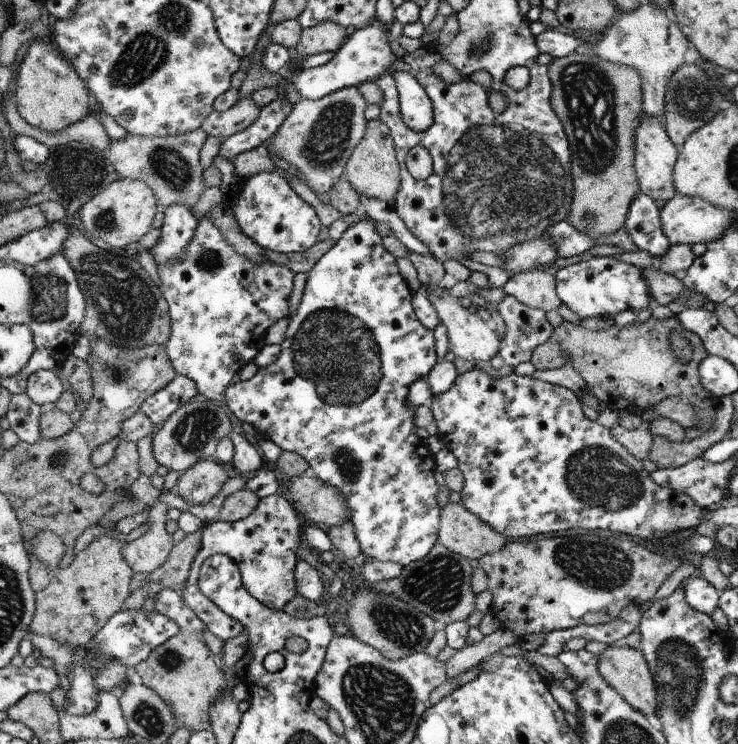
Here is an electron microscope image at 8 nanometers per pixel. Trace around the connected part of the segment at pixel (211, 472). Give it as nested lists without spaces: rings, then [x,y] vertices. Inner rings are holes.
[[[201,460],[180,474],[175,493],[190,505],[206,504],[228,480],[228,474],[218,460]]]

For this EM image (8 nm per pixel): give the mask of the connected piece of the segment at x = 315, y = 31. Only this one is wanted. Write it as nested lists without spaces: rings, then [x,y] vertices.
[[[326,21],[311,29],[302,29],[293,53],[306,58],[320,52],[336,52],[346,41],[349,32],[334,21]]]

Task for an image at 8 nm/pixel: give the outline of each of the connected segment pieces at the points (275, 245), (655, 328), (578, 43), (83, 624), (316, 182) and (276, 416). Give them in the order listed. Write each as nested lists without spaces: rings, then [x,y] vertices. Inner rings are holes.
[[[280,169],[255,174],[241,181],[241,187],[238,189],[238,196],[232,198],[228,205],[236,213],[245,235],[266,251],[293,255],[308,250],[312,244],[318,242],[322,226],[316,216],[316,210],[294,192]]]
[[[676,316],[663,321],[654,318],[645,323],[635,322],[625,328],[612,325],[603,331],[589,331],[579,324],[563,321],[562,325],[553,329],[550,338],[543,344],[538,345],[531,356],[531,362],[539,371],[559,369],[563,367],[566,360],[572,362],[572,366],[585,377],[588,392],[592,393],[600,402],[604,402],[612,410],[621,412],[626,410],[633,414],[642,414],[668,397],[684,398],[694,408],[695,424],[693,428],[702,434],[707,433],[713,427],[713,421],[717,416],[720,399],[707,391],[702,384],[699,375],[700,363],[708,356],[702,339],[696,334],[685,330]],[[672,336],[680,336],[680,344],[672,344]],[[686,348],[686,360],[682,360]]]
[[[547,29],[535,38],[537,49],[542,54],[550,54],[554,59],[568,56],[576,50],[582,51],[582,46],[588,46],[590,42],[565,32],[560,29]]]
[[[117,533],[118,540],[97,537],[78,553],[70,568],[62,569],[46,588],[38,591],[38,620],[34,620],[30,633],[53,638],[61,645],[84,648],[113,618],[112,614],[116,615],[130,596],[130,578],[135,573],[124,557],[123,536]]]
[[[349,86],[341,88],[336,92],[331,92],[329,95],[316,100],[302,99],[293,106],[292,112],[277,128],[277,131],[268,140],[263,142],[261,149],[266,155],[274,154],[274,156],[286,160],[290,166],[294,166],[295,170],[301,175],[302,181],[317,196],[329,194],[336,182],[345,177],[346,163],[349,162],[350,155],[353,154],[354,148],[361,142],[368,128],[368,121],[364,118],[366,100],[358,92],[358,87]]]
[[[361,218],[352,223],[340,240],[308,270],[305,289],[297,312],[290,318],[290,323],[281,344],[281,354],[276,362],[259,368],[256,374],[248,380],[229,386],[223,404],[229,412],[251,431],[262,438],[272,440],[282,451],[294,451],[303,456],[308,462],[313,473],[326,484],[333,485],[345,497],[348,519],[354,525],[354,534],[358,539],[361,556],[366,559],[376,559],[382,562],[398,563],[405,567],[414,561],[424,558],[437,543],[439,531],[441,507],[436,502],[439,486],[434,479],[436,472],[435,455],[428,446],[416,435],[417,427],[414,425],[414,411],[416,407],[407,405],[407,396],[410,385],[418,379],[425,378],[437,363],[435,351],[435,338],[433,331],[427,329],[415,315],[412,299],[413,291],[406,285],[400,275],[396,257],[382,246],[382,237],[376,231],[376,223],[373,219]]]

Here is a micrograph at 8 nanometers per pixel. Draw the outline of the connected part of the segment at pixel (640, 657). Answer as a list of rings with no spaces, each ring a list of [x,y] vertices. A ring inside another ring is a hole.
[[[629,645],[608,647],[597,656],[597,669],[609,685],[626,700],[632,708],[639,710],[642,714],[653,720],[657,711],[657,692],[648,663],[644,655],[637,648]]]

